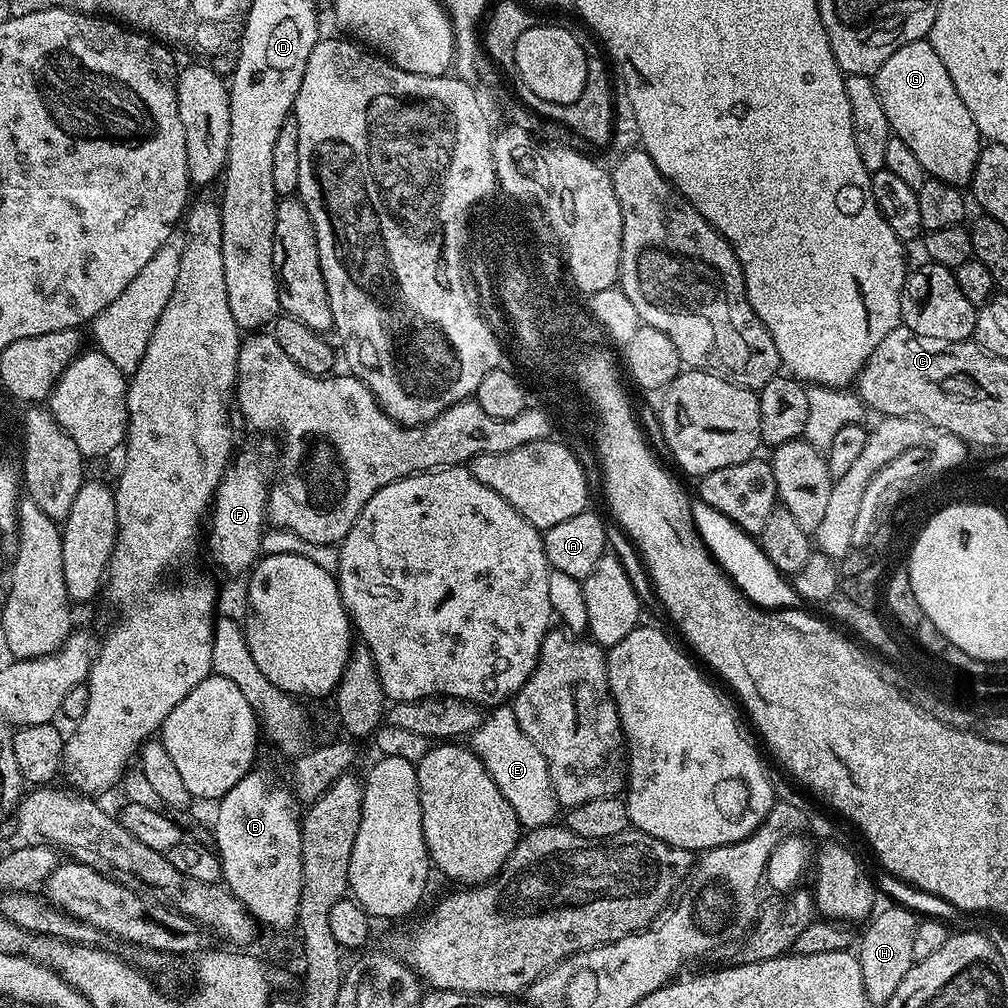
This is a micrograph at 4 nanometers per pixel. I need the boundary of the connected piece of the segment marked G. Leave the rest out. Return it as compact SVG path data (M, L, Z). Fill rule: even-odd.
M925 38L894 50L894 54L890 54L886 62L882 62L874 79L882 110L886 110L888 125L892 128L892 135L910 146L910 151L918 157L918 162L922 162L925 173L931 179L947 184L971 185L975 164L982 149L982 137L978 126L974 126L974 118L970 118L970 110L966 110L966 102L958 98L958 90L954 90L954 82L950 82L950 73L946 66L942 66L942 58L938 58L932 43Z

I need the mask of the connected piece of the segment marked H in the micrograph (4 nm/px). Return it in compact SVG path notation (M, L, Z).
M884 908L867 921L868 929L864 937L859 937L858 955L862 966L862 982L866 986L869 1005L882 1006L894 998L894 990L902 983L902 978L916 963L914 958L914 934L918 927L918 916L908 908Z

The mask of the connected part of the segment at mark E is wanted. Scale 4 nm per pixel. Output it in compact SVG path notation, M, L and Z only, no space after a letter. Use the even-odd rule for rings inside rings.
M496 706L492 712L483 717L480 725L470 737L470 747L475 752L482 766L494 778L494 786L502 790L502 798L510 802L514 814L518 818L521 829L547 828L552 820L561 815L562 805L556 800L554 786L550 782L550 770L546 766L546 758L530 738L518 726L518 718L511 707Z

